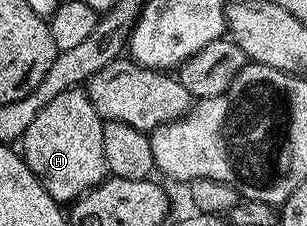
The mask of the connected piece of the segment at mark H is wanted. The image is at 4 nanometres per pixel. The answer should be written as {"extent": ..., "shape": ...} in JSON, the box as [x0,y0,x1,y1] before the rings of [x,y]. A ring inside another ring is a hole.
{"extent":[22,87,108,203],"shape":[[[80,87],[54,95],[54,99],[38,111],[34,123],[24,132],[22,156],[55,201],[71,203],[104,180],[108,168],[102,151],[103,130],[104,121],[98,111],[94,111],[87,92]]]}

